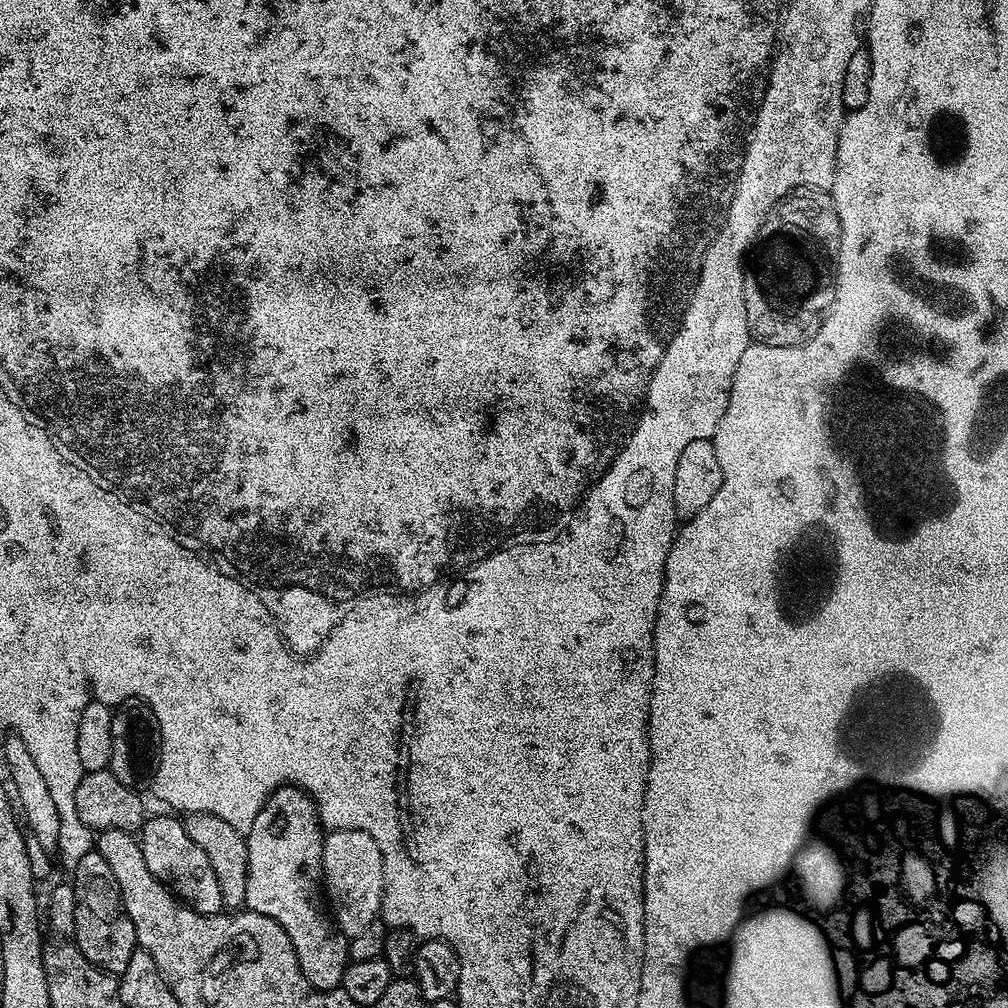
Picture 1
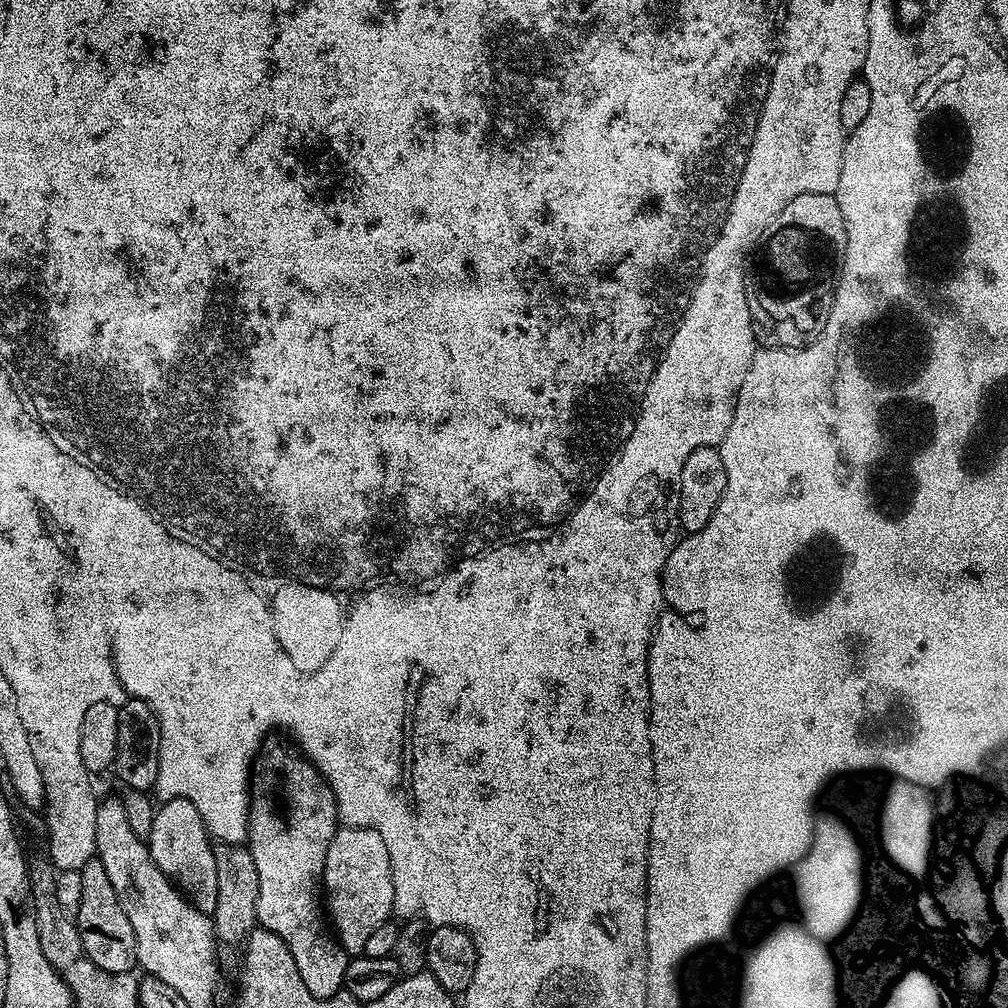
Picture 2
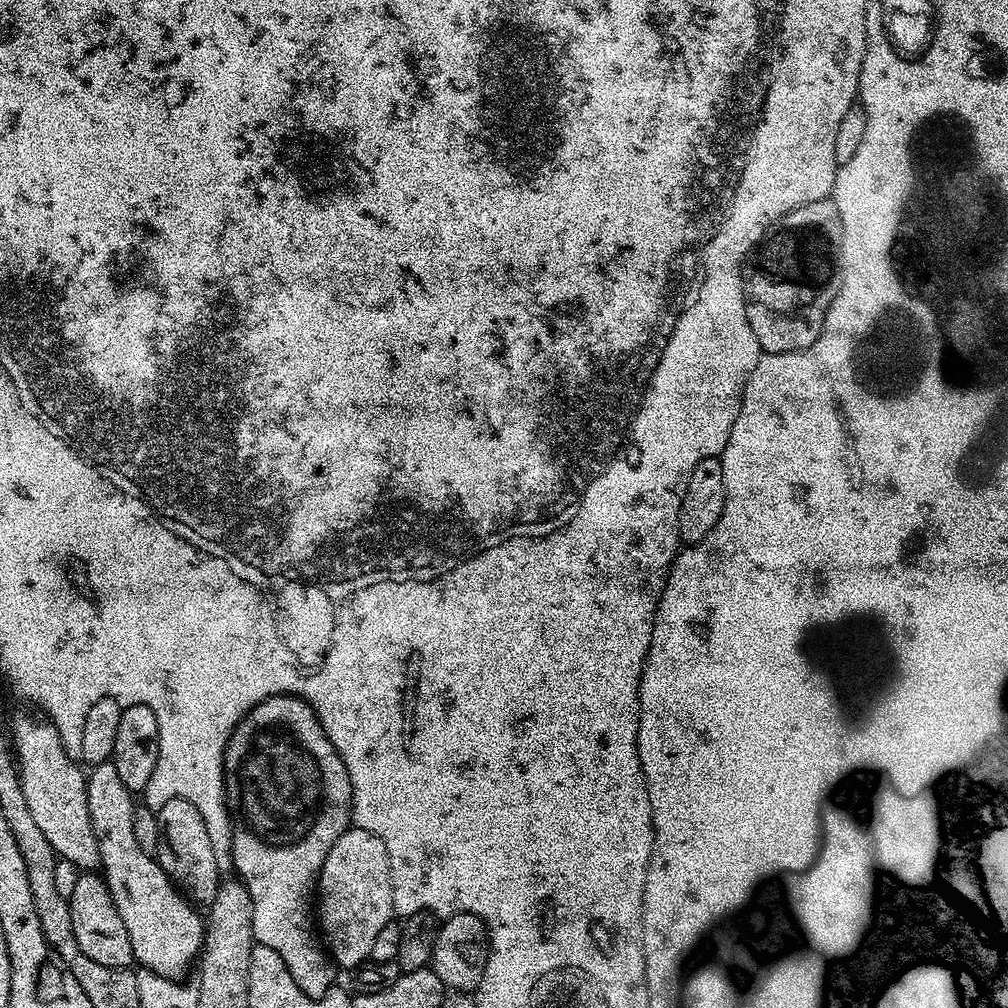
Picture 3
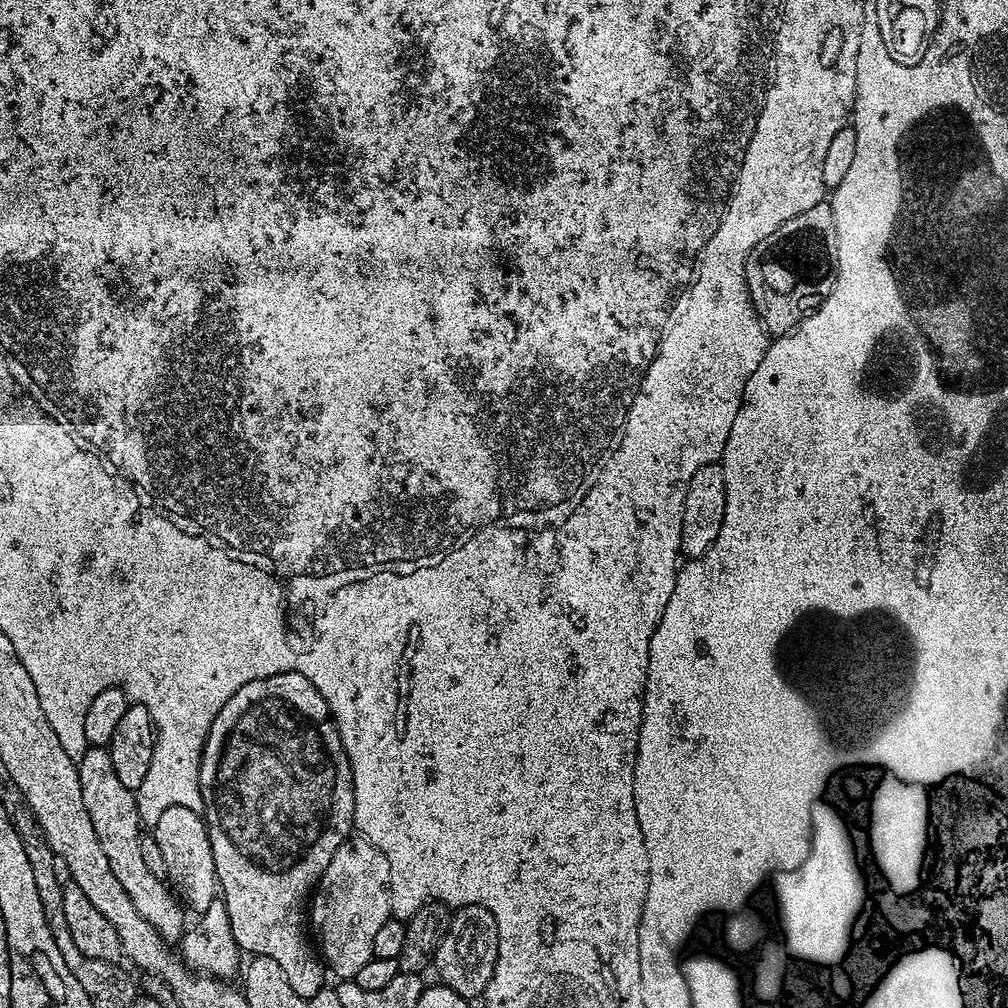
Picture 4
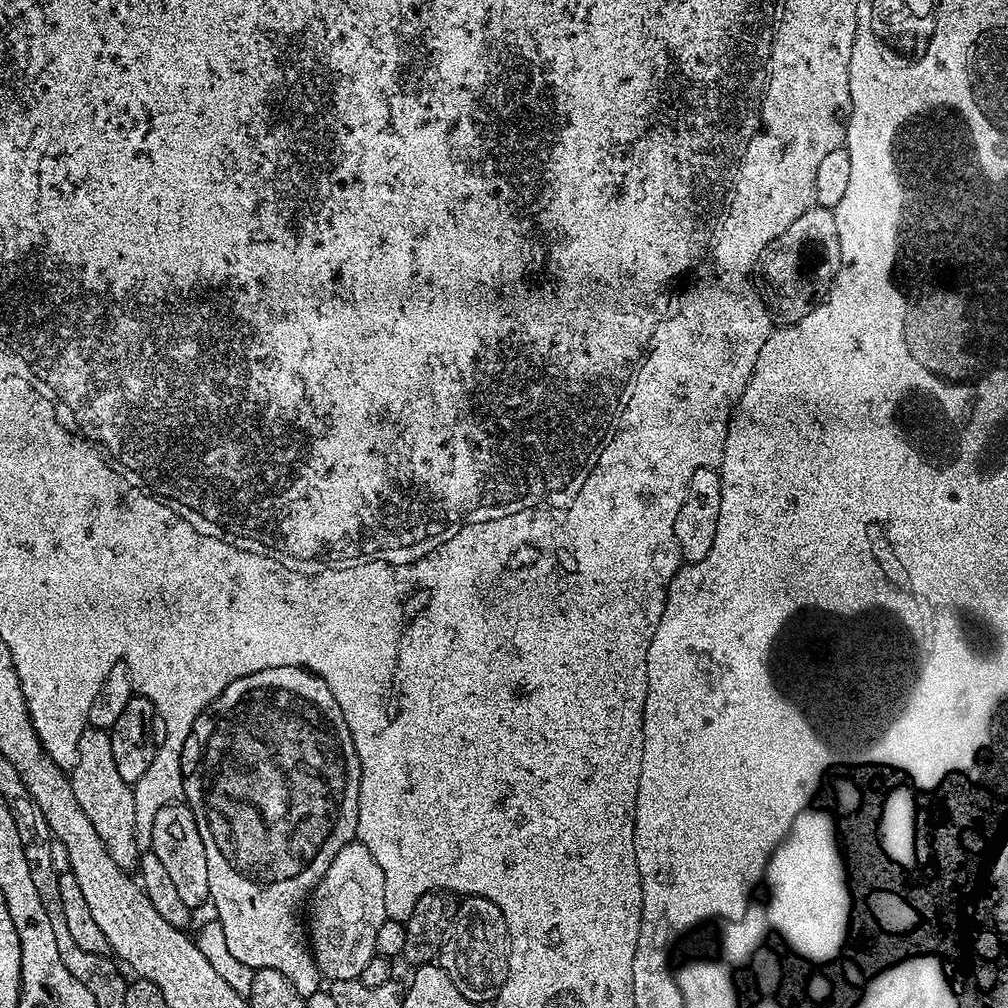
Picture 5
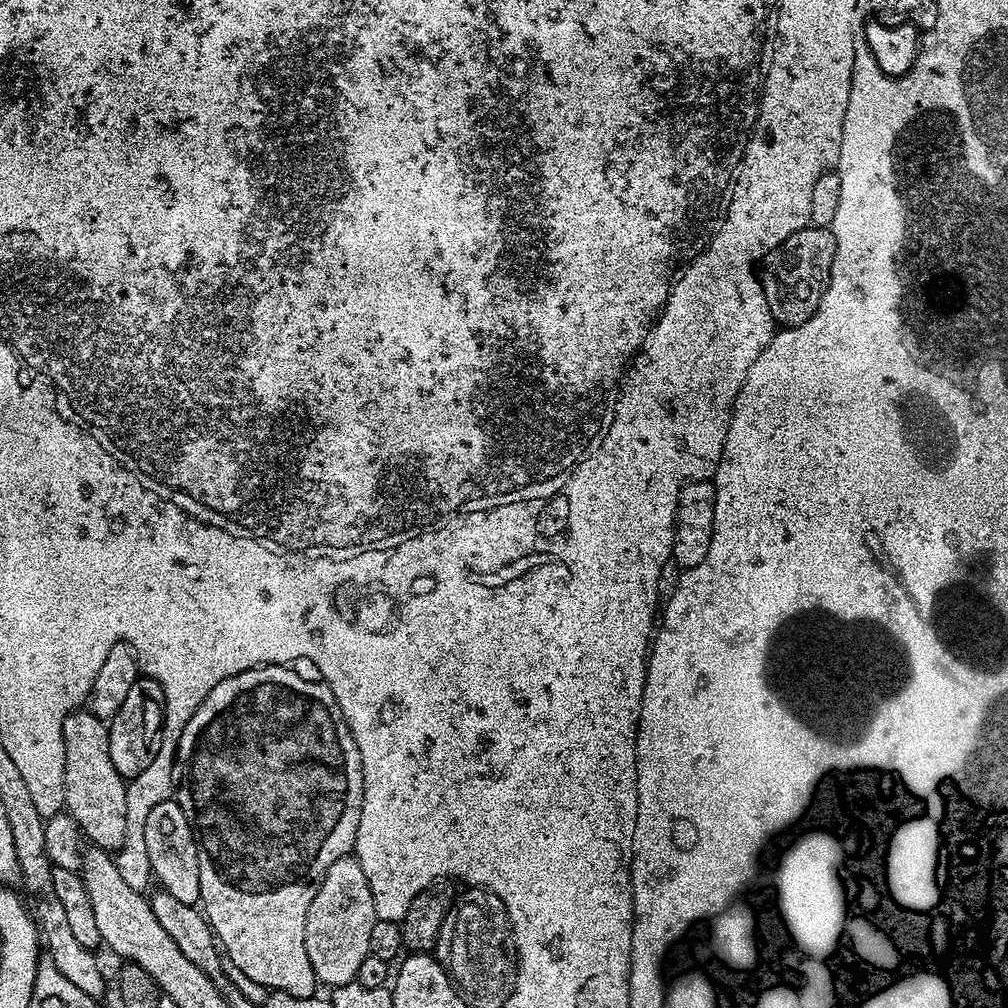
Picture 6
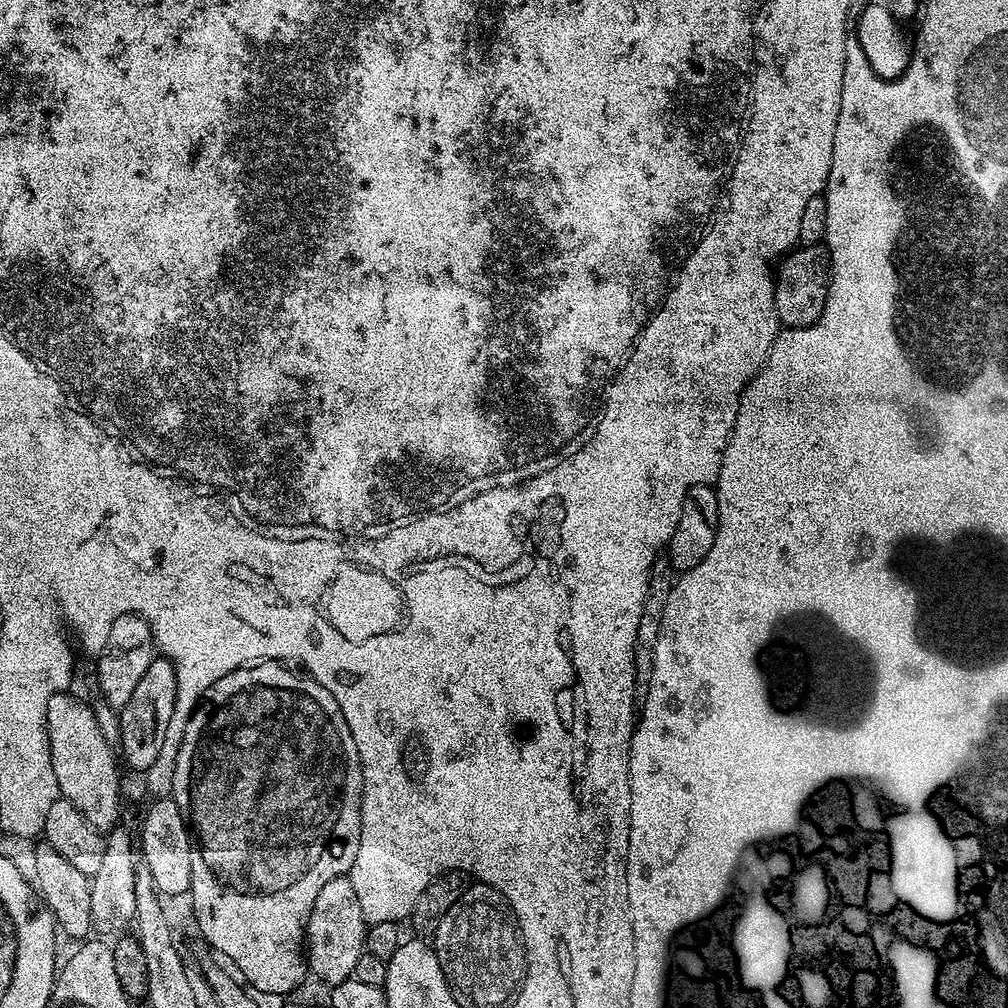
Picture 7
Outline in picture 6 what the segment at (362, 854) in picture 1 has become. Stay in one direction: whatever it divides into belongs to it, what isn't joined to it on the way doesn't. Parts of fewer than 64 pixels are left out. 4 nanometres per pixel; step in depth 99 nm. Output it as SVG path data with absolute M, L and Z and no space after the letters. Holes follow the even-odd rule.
M355 855L338 858L326 870L326 878L306 914L306 954L310 954L310 966L314 966L321 985L337 988L355 981L359 966L368 957L370 933L376 922L374 894L366 882L366 874L362 874L362 866Z

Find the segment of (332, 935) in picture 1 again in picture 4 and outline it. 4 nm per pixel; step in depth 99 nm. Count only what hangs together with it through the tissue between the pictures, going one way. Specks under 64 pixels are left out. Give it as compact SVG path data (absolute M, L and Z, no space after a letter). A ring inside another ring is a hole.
M297 672L274 674L270 678L258 678L254 682L246 682L246 686L242 686L242 690L238 690L238 694L234 694L234 698L230 698L230 702L226 702L226 706L222 706L222 710L218 712L218 718L214 720L208 731L208 737L204 743L204 753L200 759L200 793L204 799L202 815L204 823L208 825L210 850L214 850L214 870L216 871L218 892L224 898L226 910L229 912L230 929L233 930L234 942L241 953L247 954L249 957L274 958L274 962L278 962L278 966L282 966L282 974L286 974L286 982L290 982L290 986L294 986L294 994L309 1000L311 996L325 991L326 965L318 955L317 949L306 931L306 909L309 907L310 897L316 885L319 884L326 866L330 866L330 858L334 858L334 850L338 850L338 846L342 846L342 842L353 835L352 819L354 818L354 798L356 797L350 758L342 746L342 738L338 734L336 723L332 720L330 710L326 706L326 698L322 698L322 694L318 694L316 687Z

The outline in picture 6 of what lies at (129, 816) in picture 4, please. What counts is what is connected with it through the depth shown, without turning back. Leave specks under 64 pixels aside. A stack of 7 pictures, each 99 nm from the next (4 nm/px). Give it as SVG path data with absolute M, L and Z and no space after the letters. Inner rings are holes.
M90 710L71 712L64 720L66 782L64 808L74 817L80 831L95 847L115 853L126 842L126 812L130 809L130 788L114 770L110 758L108 725Z

